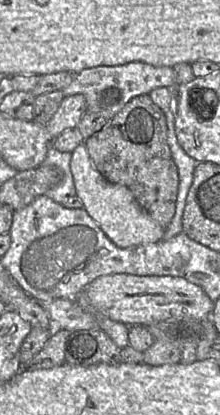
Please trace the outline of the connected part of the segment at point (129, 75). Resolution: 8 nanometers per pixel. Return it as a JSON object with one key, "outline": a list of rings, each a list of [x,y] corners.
{"outline":[[[130,62],[118,66],[97,66],[73,74],[71,83],[62,89],[65,97],[82,94],[87,110],[100,113],[109,121],[134,97],[149,94],[160,87],[176,88],[176,74],[172,67],[156,67],[143,62]]]}

